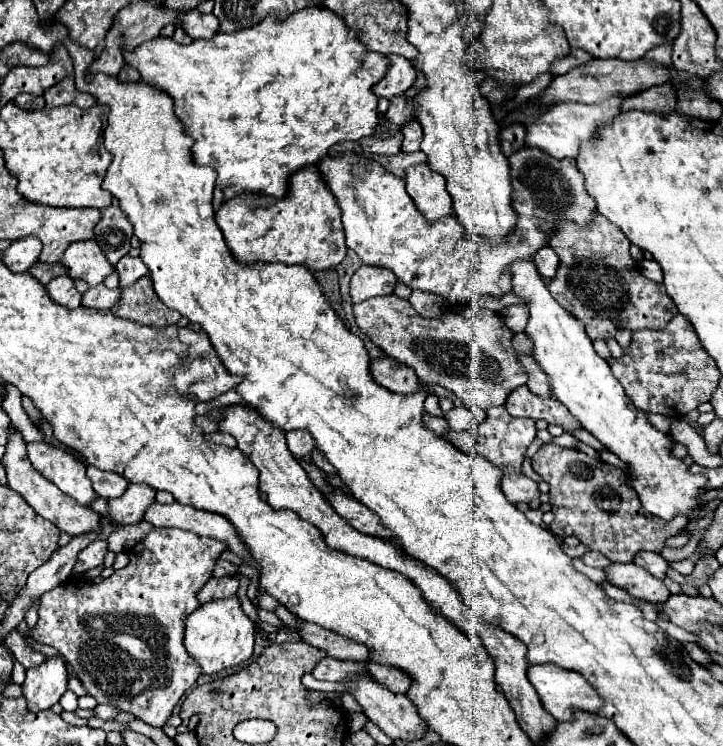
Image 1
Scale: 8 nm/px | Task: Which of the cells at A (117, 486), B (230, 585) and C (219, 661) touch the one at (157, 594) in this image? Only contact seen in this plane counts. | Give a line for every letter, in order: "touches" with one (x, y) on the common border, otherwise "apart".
A: apart
B: touches (199, 590)
C: touches (185, 645)

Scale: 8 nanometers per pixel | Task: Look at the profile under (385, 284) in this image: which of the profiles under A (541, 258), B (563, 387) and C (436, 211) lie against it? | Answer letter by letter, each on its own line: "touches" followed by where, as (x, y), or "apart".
A: apart
B: apart
C: apart

